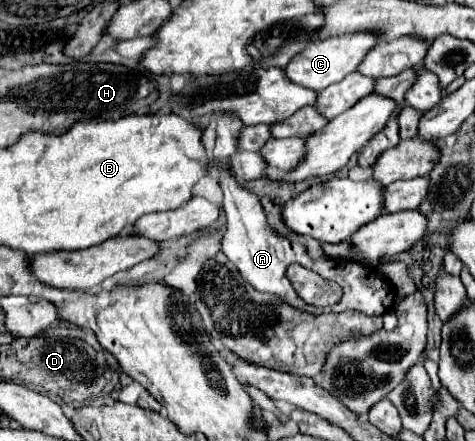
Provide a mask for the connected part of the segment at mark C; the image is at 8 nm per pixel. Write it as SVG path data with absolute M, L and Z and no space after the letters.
M360 31L360 33L350 33L350 35L340 35L340 37L328 37L324 41L316 41L310 43L302 53L298 53L284 69L284 73L288 75L288 81L298 83L302 87L308 87L312 91L322 91L332 83L342 81L348 73L356 71L356 67L360 65L360 61L364 59L364 55L378 43L378 37L374 33L368 31Z

